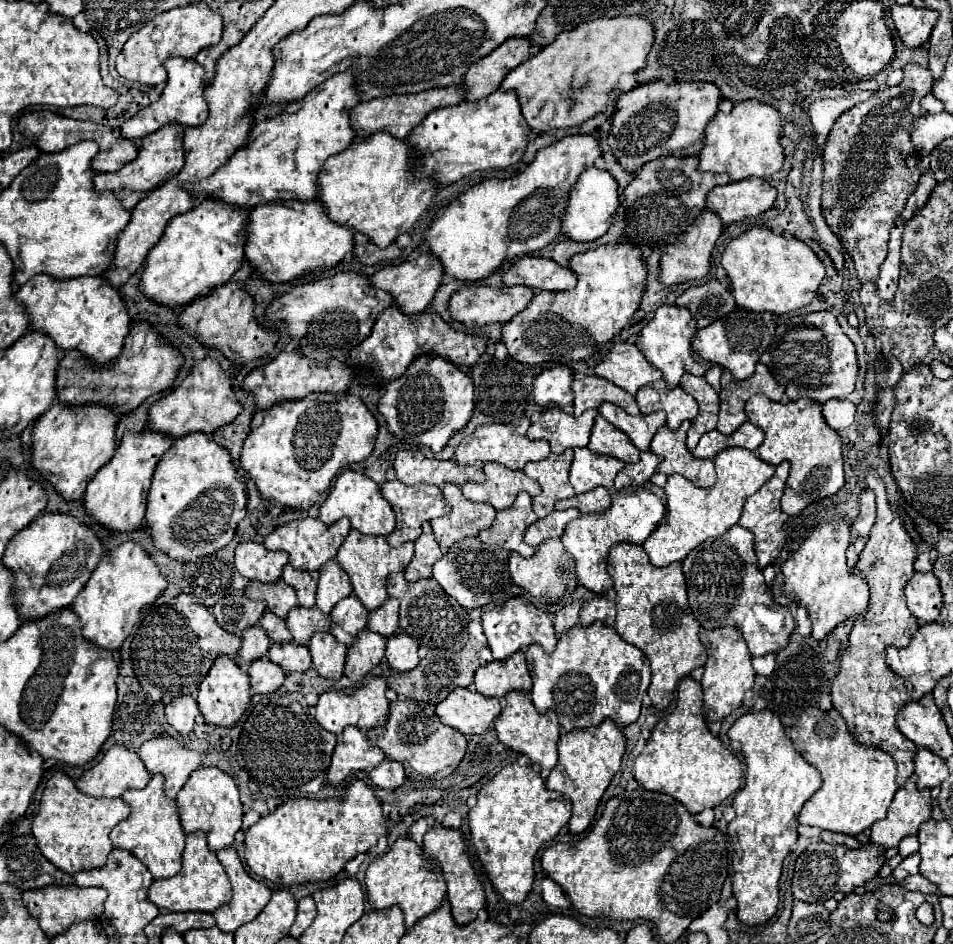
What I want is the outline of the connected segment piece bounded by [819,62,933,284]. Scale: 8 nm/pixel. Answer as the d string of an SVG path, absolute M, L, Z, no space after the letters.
M913 62L905 64L903 82L893 88L879 88L871 98L843 112L835 120L829 136L823 142L823 148L819 150L823 156L823 184L821 184L823 216L831 232L841 240L847 254L855 262L857 278L861 284L877 280L877 272L887 256L889 230L897 214L905 208L907 198L915 192L919 184L919 176L921 176L917 170L919 156L917 152L913 152L913 144L909 140L909 124L913 124L917 116L921 116L919 100L925 94L929 94L931 88L933 88L933 74L929 72L929 68L923 68Z

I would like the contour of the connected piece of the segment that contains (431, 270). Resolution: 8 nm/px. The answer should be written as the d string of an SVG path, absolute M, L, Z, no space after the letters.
M421 254L417 260L413 262L401 262L401 264L395 264L395 266L387 266L383 270L379 270L377 274L373 274L369 278L371 286L373 288L379 288L379 290L385 290L391 294L391 298L395 300L395 306L407 314L407 316L413 316L413 314L421 314L433 300L437 288L441 286L441 280L443 280L443 268L439 264L439 260L435 260L431 254Z

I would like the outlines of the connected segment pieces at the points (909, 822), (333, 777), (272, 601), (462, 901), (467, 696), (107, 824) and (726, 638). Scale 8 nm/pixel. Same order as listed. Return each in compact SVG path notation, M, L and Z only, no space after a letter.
M915 774L905 782L905 786L901 786L889 806L889 812L887 812L887 818L875 822L871 826L871 842L873 844L881 844L885 848L893 848L893 846L899 846L899 842L909 836L909 834L917 834L919 830L919 824L929 820L931 818L931 792L929 790L917 790L915 786Z
M345 728L345 732L339 736L327 772L329 784L339 786L349 774L369 772L371 768L379 766L383 760L385 754L377 746L371 746L363 732L357 732L357 728Z
M279 580L277 584L249 582L245 588L245 596L251 600L265 600L267 610L279 618L287 618L289 610L297 606L297 594L283 580Z
M433 826L423 838L423 850L425 850L425 856L429 860L435 860L443 872L443 878L447 882L447 900L451 904L451 914L457 926L473 922L477 918L477 912L485 908L485 890L473 870L471 856L467 852L465 834L461 830L447 830L443 826Z
M469 688L453 690L441 704L435 706L439 720L465 736L485 734L501 712L497 698L485 698Z
M57 772L49 778L43 796L39 812L35 814L31 822L31 834L37 840L37 846L41 854L55 864L59 870L73 876L81 870L93 870L101 868L113 850L109 844L109 832L115 824L125 820L129 814L129 806L121 798L113 800L97 800L91 796L85 796L83 792L77 792L73 780L65 776L63 772Z
M717 628L717 630L703 630L699 634L701 644L707 648L707 664L703 672L703 706L705 706L705 720L715 722L729 716L733 710L737 710L743 702L745 692L753 686L753 666L749 650L745 648L745 640L741 640L741 632L735 628Z

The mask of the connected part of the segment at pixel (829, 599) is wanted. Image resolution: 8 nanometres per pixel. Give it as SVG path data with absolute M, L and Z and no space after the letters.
M833 518L835 524L821 524L813 530L813 534L801 544L801 548L781 564L781 572L785 576L783 590L791 594L789 598L803 606L813 622L811 636L815 640L825 640L839 624L849 618L859 618L865 614L869 604L869 588L861 576L853 576L853 570L845 562L845 552L849 546L849 522L845 518Z

